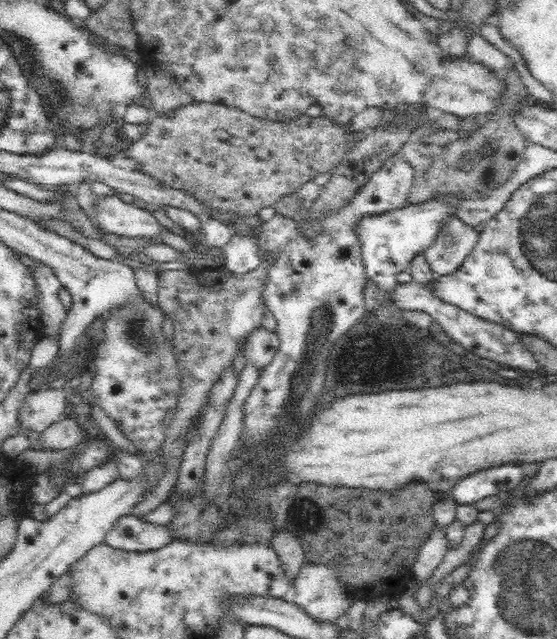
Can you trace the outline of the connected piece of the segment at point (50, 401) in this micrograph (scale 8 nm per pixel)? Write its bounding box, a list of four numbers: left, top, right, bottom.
[19,384,66,433]

